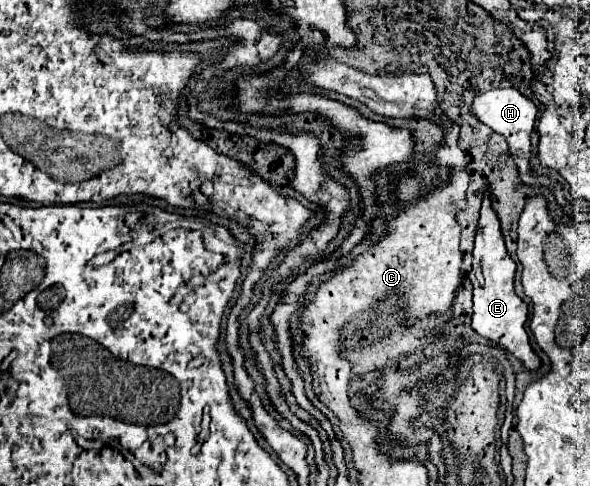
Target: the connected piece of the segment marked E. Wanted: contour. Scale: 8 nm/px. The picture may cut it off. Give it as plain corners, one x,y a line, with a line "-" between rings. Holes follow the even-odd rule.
486,197
488,203
484,203
484,209
480,213
478,221
478,231
476,231
476,243
474,243
474,261
472,261
472,271
468,273
468,279
474,283
474,313
472,313
472,329
488,339
490,343
498,345
500,349
512,353
524,367
526,371
536,371
540,367
540,357
532,351
528,333
524,329
528,321
528,305
516,295
514,291
514,275
516,275
516,263
512,261
510,253
506,251
504,239
502,239
502,227
498,223
498,215
492,209
490,199
-
476,273
482,273
484,283
478,285

